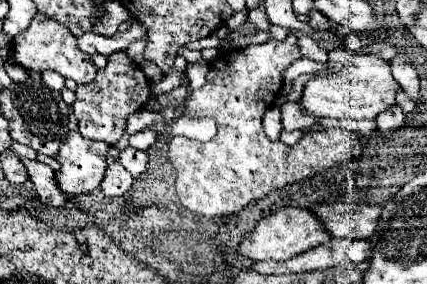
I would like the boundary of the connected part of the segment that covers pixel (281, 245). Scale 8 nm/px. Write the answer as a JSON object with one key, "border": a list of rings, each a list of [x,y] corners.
{"border":[[[282,207],[266,217],[262,217],[254,231],[248,233],[236,247],[236,253],[254,259],[254,261],[264,261],[264,259],[272,259],[272,261],[286,261],[298,253],[304,253],[312,247],[318,247],[322,243],[326,243],[330,239],[330,235],[326,233],[326,229],[322,227],[322,223],[308,211],[308,209],[296,209],[296,207]]]}

